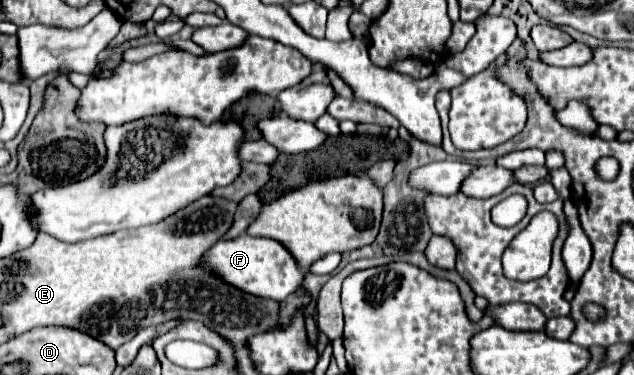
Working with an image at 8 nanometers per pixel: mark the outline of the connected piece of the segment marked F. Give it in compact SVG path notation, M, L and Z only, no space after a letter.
M243 234L235 240L217 242L205 254L203 264L205 268L217 272L217 276L221 276L227 284L233 284L235 288L241 288L243 292L249 292L253 296L265 296L273 300L285 300L301 286L305 278L305 270L297 264L293 254L281 242L249 234Z

